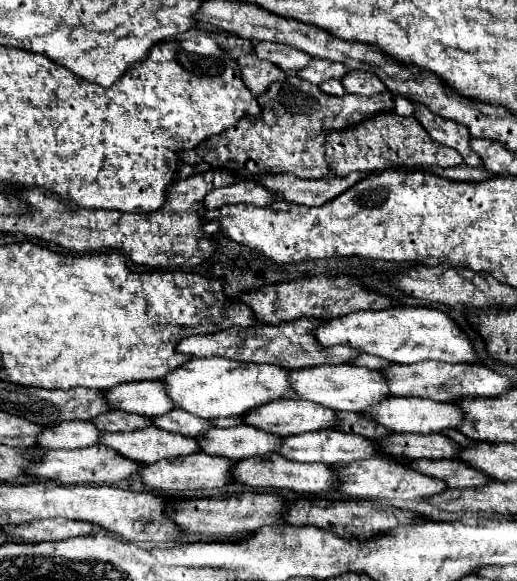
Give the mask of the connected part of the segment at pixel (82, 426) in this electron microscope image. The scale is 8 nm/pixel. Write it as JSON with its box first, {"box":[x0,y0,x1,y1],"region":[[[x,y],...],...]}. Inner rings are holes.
{"box":[36,421,100,449],"region":[[[62,421],[54,427],[40,431],[36,445],[46,449],[76,449],[92,447],[98,443],[100,431],[92,427],[90,421]]]}

